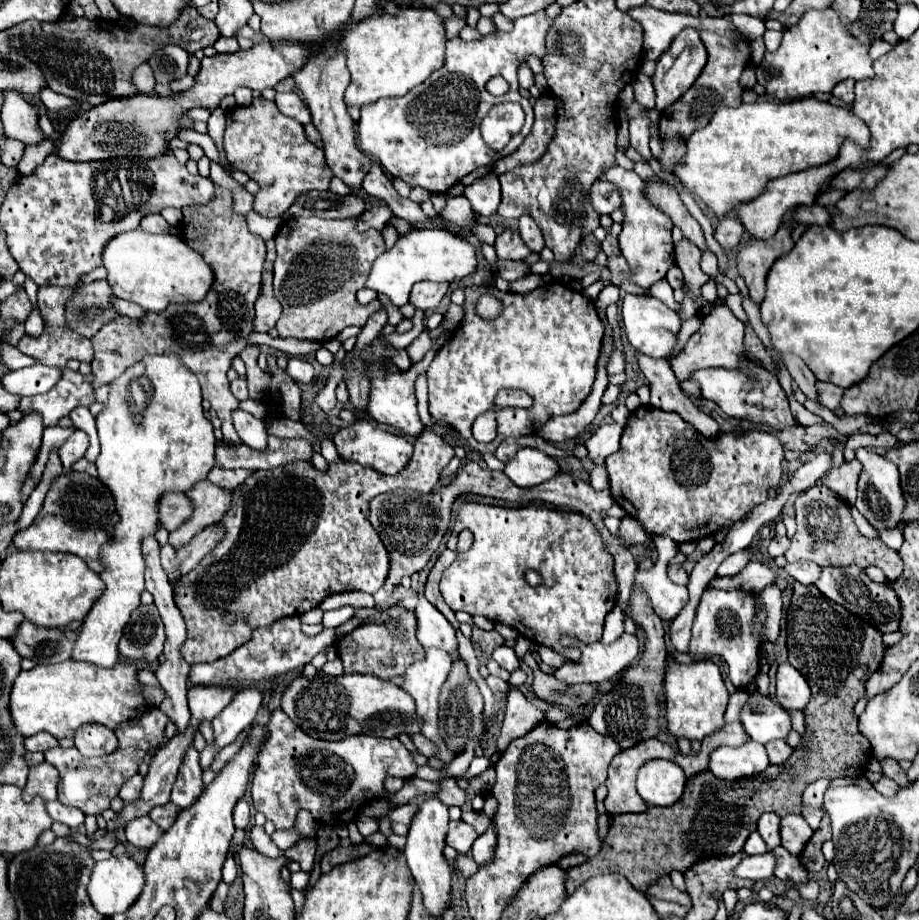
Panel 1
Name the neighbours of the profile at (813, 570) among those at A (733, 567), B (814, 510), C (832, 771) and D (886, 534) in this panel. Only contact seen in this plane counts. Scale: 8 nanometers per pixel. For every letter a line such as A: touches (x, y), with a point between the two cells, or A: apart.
A: apart
B: touches (807, 560)
C: touches (803, 584)
D: apart

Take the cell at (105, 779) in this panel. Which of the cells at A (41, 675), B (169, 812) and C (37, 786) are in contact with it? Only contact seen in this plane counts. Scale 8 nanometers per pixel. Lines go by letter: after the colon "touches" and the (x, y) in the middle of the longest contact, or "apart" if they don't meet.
A: touches (131, 718)
B: apart
C: touches (58, 775)

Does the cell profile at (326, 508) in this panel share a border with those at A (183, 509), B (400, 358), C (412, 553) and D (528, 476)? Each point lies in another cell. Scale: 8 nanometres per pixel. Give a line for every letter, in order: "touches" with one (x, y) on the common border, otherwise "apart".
A: apart
B: apart
C: touches (378, 532)
D: apart

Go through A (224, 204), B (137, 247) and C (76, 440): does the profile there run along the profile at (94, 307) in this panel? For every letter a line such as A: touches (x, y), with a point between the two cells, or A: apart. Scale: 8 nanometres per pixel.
A: touches (105, 323)
B: touches (110, 287)
C: apart

